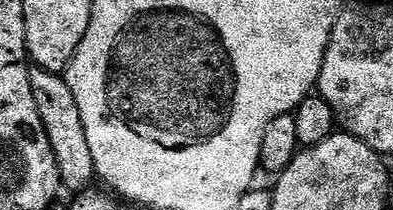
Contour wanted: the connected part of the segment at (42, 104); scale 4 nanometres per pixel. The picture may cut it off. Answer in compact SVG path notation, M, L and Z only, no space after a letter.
M36 65L30 66L29 80L43 129L47 133L47 141L51 141L51 153L55 153L55 165L59 169L62 188L66 192L84 192L92 184L89 182L94 182L97 166L91 157L91 145L87 145L87 129L83 129L83 117L79 114L75 93L71 93L64 74Z

